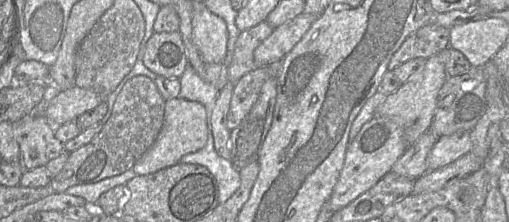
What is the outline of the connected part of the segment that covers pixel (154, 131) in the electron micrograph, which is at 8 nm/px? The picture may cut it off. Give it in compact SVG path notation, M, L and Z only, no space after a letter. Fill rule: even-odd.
M138 75L128 80L118 94L110 118L101 131L89 143L70 152L62 170L52 177L47 184L50 185L53 194L63 193L67 188L74 185L96 183L131 169L136 161L152 146L161 131L164 122L164 107L165 100L153 80L143 75Z

